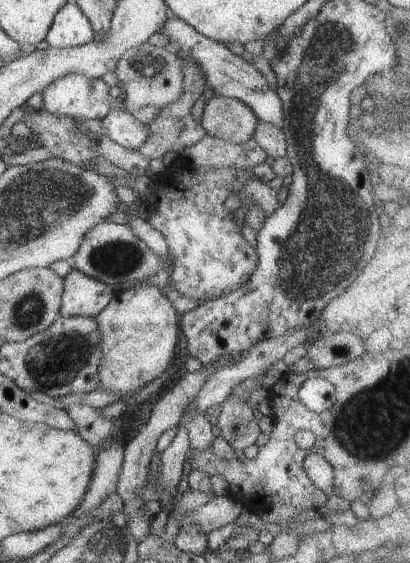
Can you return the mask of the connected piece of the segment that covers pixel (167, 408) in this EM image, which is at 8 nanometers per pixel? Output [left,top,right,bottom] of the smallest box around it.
[117,352,246,541]

